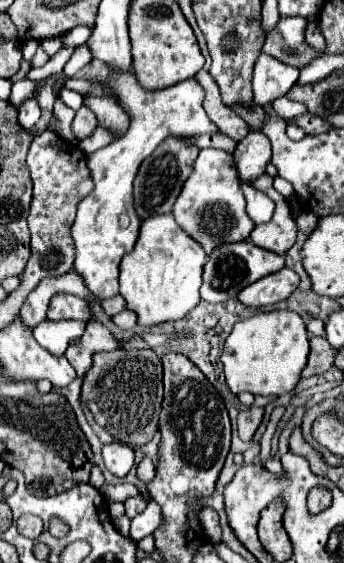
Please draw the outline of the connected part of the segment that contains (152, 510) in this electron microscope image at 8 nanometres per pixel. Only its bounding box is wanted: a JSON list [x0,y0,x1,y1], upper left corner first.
[130,501,162,541]

